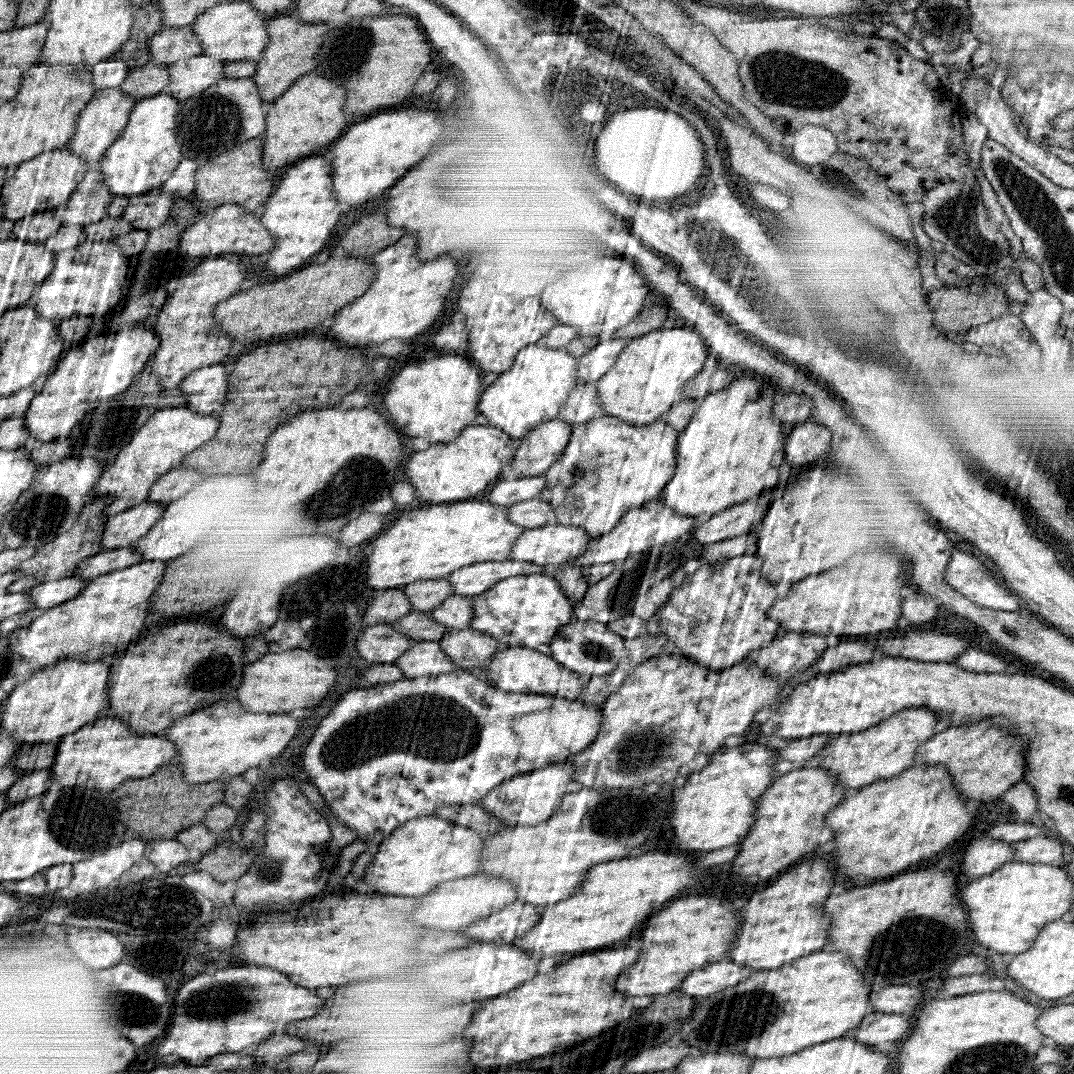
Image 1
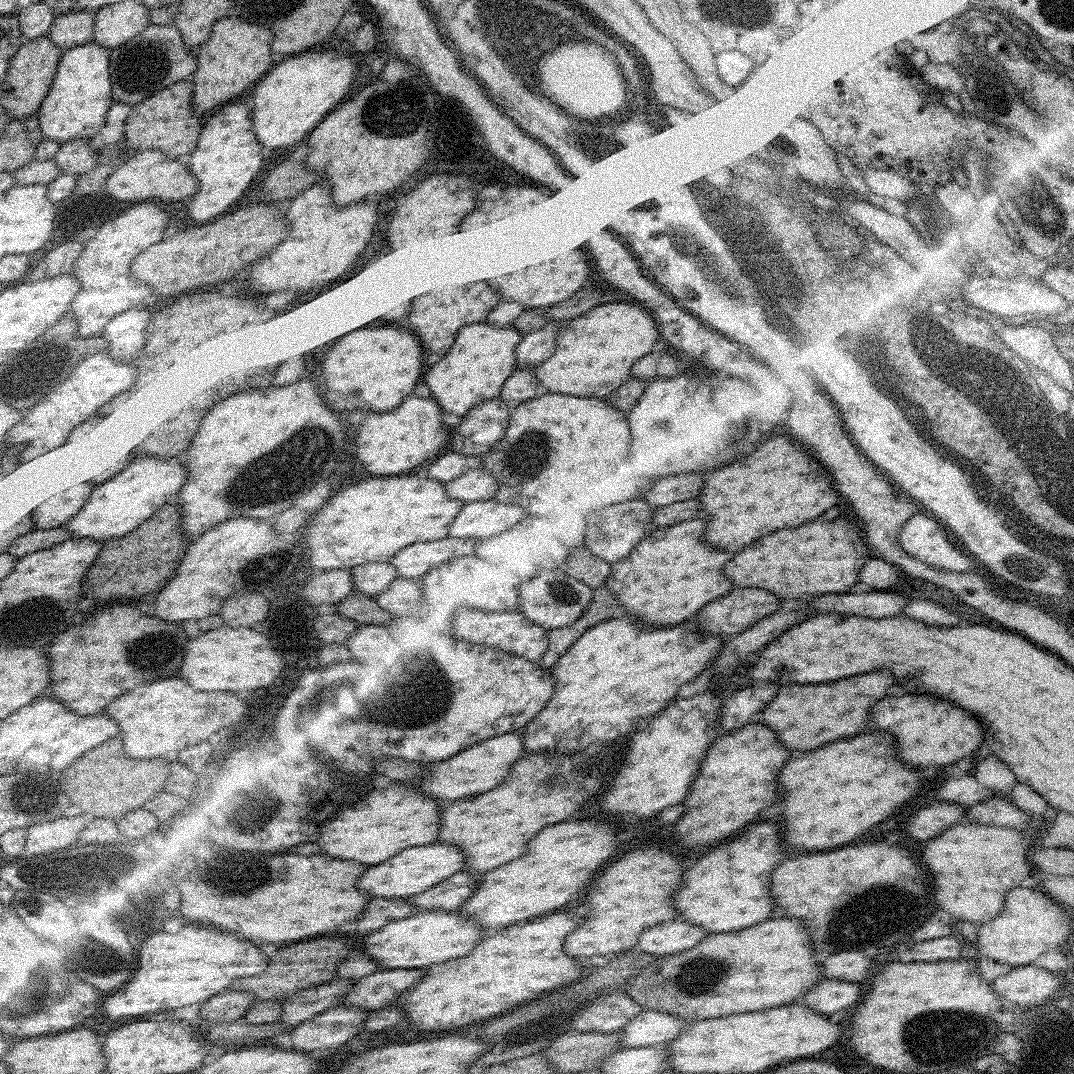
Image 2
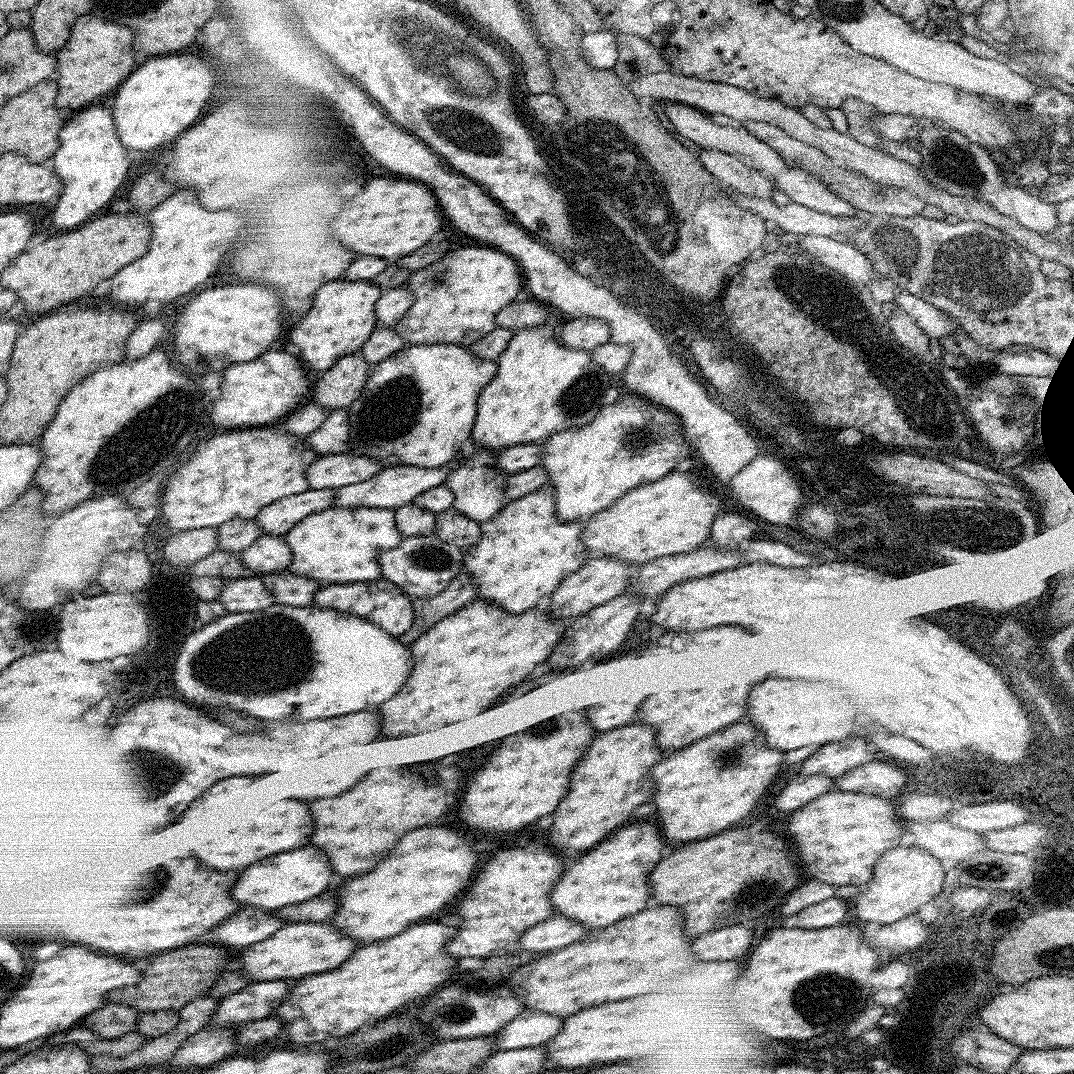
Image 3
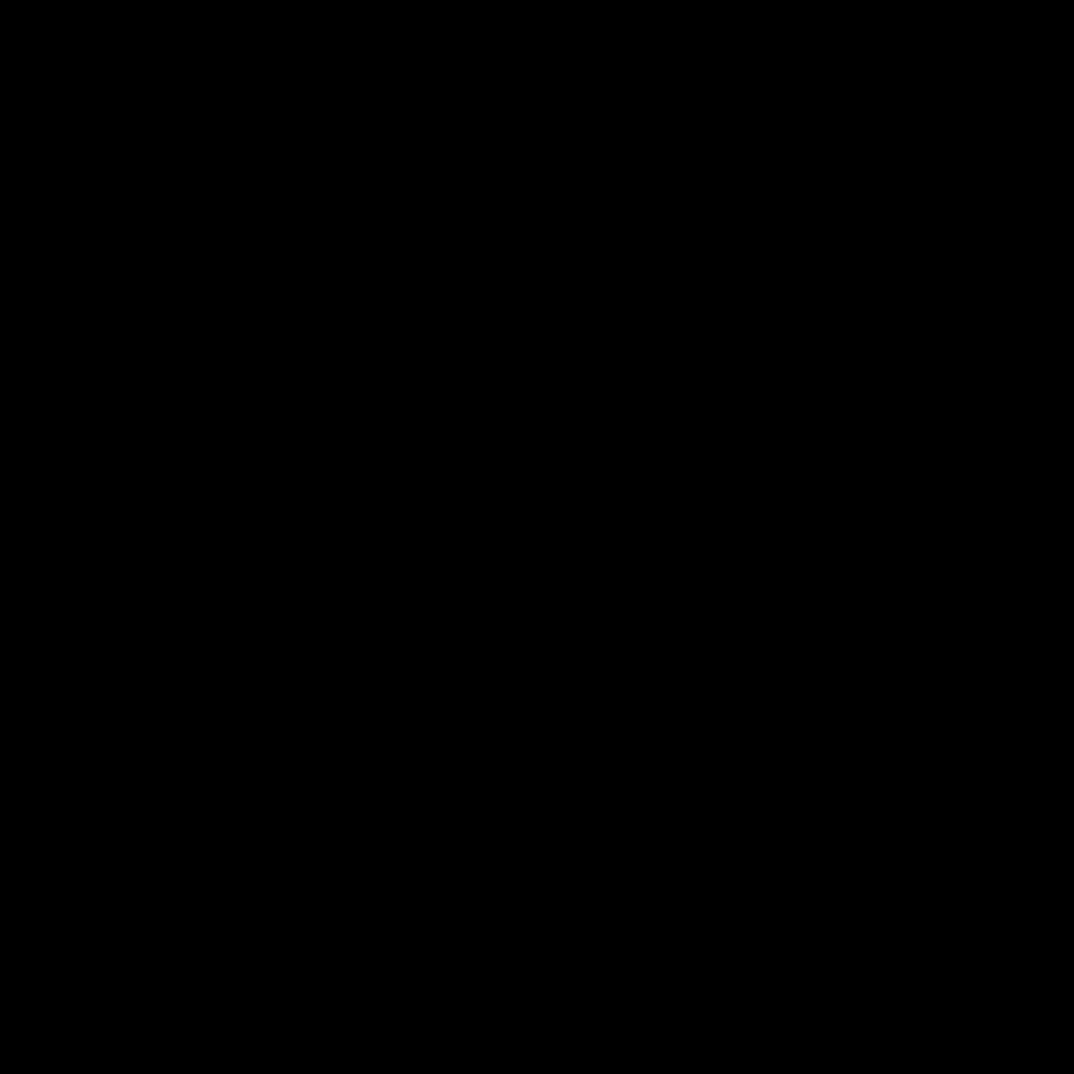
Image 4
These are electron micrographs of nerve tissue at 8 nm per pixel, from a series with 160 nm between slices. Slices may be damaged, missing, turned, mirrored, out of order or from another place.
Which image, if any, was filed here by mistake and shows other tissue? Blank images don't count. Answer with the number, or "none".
none

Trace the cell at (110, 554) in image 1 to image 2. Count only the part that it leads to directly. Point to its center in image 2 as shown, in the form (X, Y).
(34, 541)

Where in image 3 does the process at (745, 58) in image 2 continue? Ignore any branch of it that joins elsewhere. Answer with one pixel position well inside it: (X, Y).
(600, 50)

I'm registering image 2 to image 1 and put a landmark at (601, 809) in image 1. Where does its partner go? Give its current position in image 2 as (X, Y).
(575, 761)

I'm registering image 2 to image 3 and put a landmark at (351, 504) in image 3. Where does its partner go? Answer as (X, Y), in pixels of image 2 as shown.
(469, 559)

